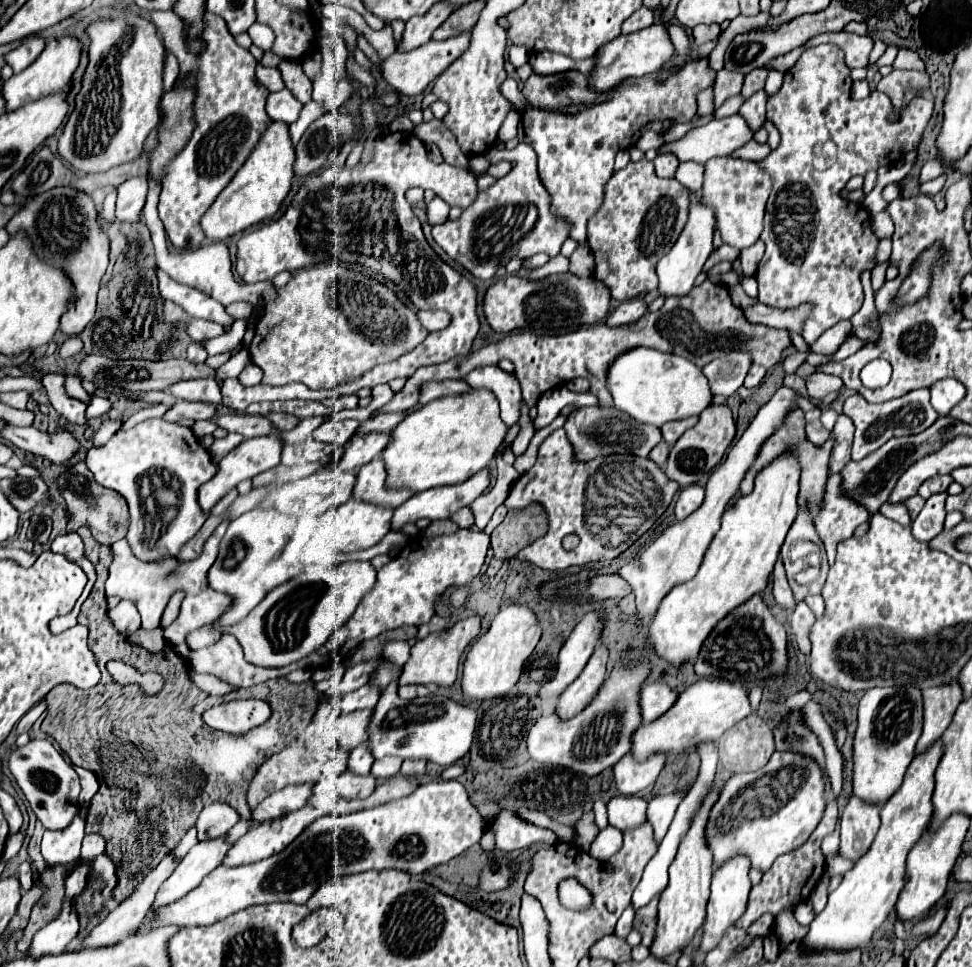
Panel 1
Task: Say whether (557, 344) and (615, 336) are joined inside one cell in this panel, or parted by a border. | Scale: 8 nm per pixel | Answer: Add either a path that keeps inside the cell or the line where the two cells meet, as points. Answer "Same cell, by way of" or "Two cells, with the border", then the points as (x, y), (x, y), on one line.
Same cell, by way of (561, 341)

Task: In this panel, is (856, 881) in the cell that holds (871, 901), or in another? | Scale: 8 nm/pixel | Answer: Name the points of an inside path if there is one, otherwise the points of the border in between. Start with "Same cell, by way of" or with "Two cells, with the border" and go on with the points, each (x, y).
Same cell, by way of (861, 890)

